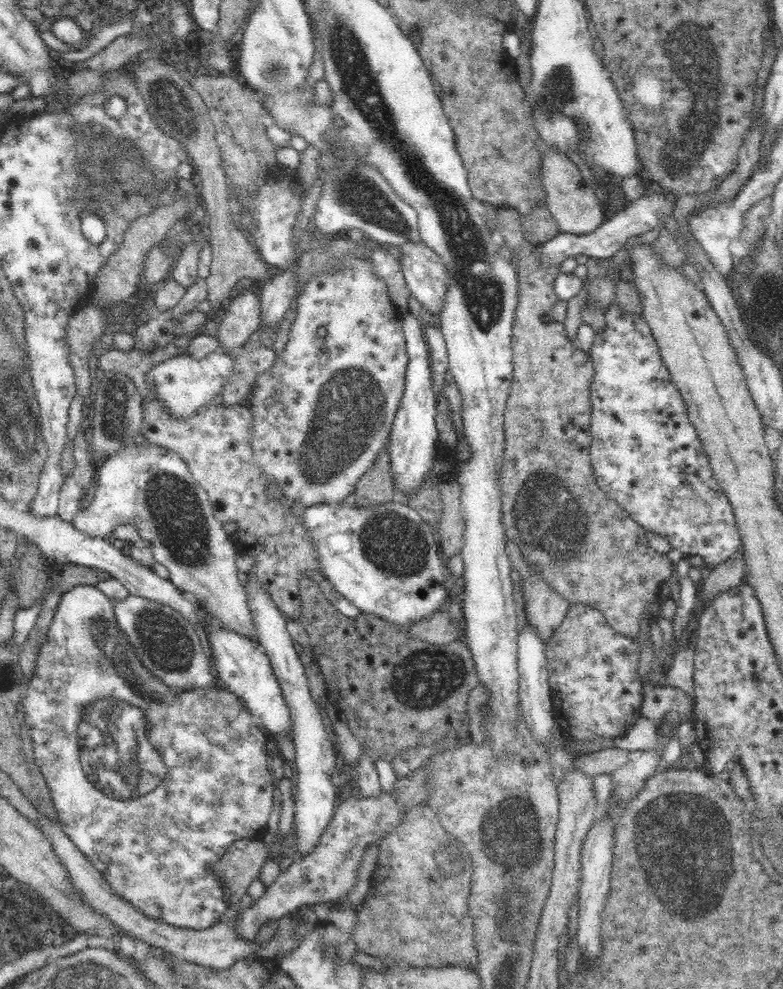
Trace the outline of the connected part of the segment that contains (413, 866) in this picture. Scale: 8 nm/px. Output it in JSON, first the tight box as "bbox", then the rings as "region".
{"bbox":[351,804,478,972],"region":[[[426,804],[406,812],[402,824],[378,841],[379,857],[371,878],[371,888],[357,912],[351,937],[364,954],[379,957],[386,966],[394,963],[412,967],[468,965],[476,972],[478,951],[469,913],[472,861],[464,845],[444,831],[438,815]]]}

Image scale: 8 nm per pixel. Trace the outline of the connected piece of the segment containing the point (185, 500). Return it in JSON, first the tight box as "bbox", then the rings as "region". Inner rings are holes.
{"bbox":[71,440,259,642],"region":[[[146,440],[120,448],[116,454],[112,454],[97,467],[96,487],[93,489],[90,505],[78,511],[71,523],[74,528],[91,537],[102,538],[110,536],[116,526],[132,523],[141,537],[151,544],[148,550],[152,551],[155,562],[166,566],[169,579],[178,589],[196,599],[199,606],[207,610],[211,618],[219,620],[226,630],[243,634],[254,642],[259,640],[246,600],[246,591],[236,575],[235,545],[224,531],[223,523],[216,520],[206,490],[195,484],[188,465],[176,451]]]}

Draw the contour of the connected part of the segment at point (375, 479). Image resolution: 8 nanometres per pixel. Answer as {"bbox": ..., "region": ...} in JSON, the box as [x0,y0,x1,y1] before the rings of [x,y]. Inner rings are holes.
{"bbox":[353,447,394,507],"region":[[[382,447],[374,464],[362,475],[353,492],[353,502],[356,505],[367,507],[378,503],[394,500],[394,479],[390,469],[390,451]]]}

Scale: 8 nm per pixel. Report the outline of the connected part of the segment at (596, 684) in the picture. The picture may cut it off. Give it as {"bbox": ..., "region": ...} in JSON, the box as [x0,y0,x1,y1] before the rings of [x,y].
{"bbox":[545,603,643,744],"region":[[[580,603],[570,604],[569,609],[558,630],[545,643],[557,733],[563,742],[584,744],[598,739],[610,741],[626,734],[641,716],[643,682],[638,670],[641,646],[637,639],[616,632],[600,610]]]}

